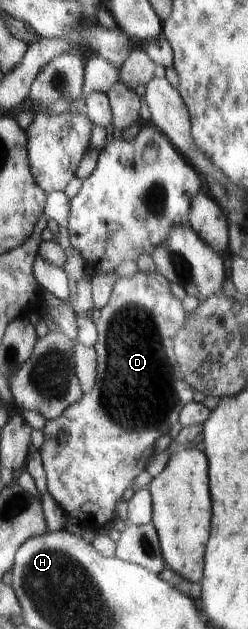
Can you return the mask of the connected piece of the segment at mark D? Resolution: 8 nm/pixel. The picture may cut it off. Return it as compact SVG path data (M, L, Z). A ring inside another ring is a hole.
M139 271L131 278L120 277L114 284L108 303L100 311L100 318L95 322L97 326L97 341L94 346L97 354L95 387L89 393L85 393L82 399L71 405L62 416L46 421L43 428L45 441L38 449L45 470L46 486L49 493L58 501L58 504L63 506L68 517L76 518L83 528L94 526L94 531L96 532L98 528L102 528L102 526L106 527L106 524L110 524L114 520L116 504L122 498L124 490L132 484L132 480L140 472L146 470L146 462L148 462L148 458L154 452L154 442L160 436L168 435L170 426L178 420L178 414L182 412L184 405L187 405L192 400L192 396L194 396L194 389L185 381L185 376L179 369L179 362L177 361L173 346L173 338L176 331L183 326L186 311L184 310L182 301L176 300L172 296L172 292L170 292L170 281L167 278L164 278L160 273L149 276Z

